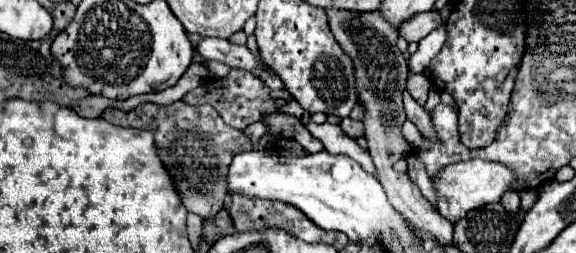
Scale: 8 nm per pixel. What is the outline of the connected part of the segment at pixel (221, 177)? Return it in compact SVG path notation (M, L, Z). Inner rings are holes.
M183 100L169 106L139 104L129 112L123 112L119 108L107 108L101 118L117 126L153 132L157 156L167 168L183 206L187 208L187 212L193 212L203 220L215 218L225 204L225 196L229 194L227 170L231 158L243 150L253 148L241 130L227 126L219 118L219 114L215 114L213 106L191 106Z

